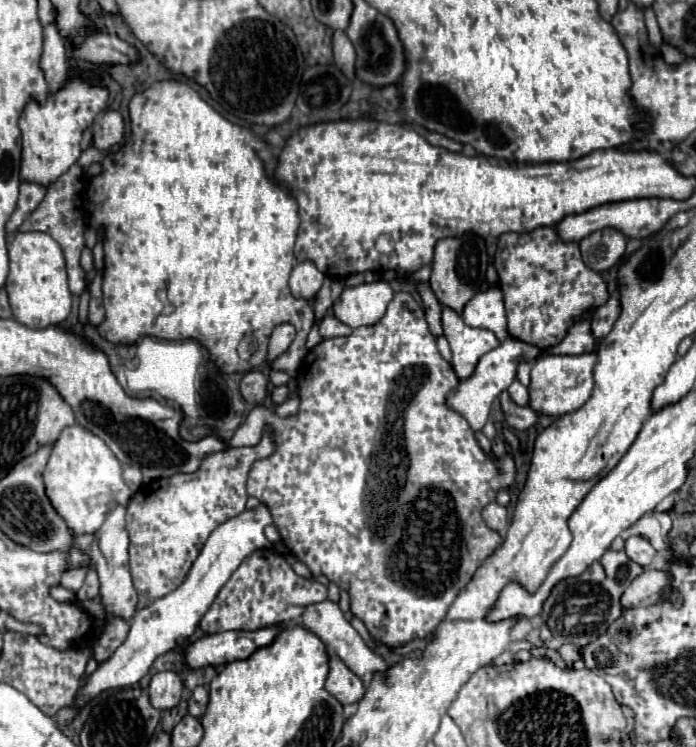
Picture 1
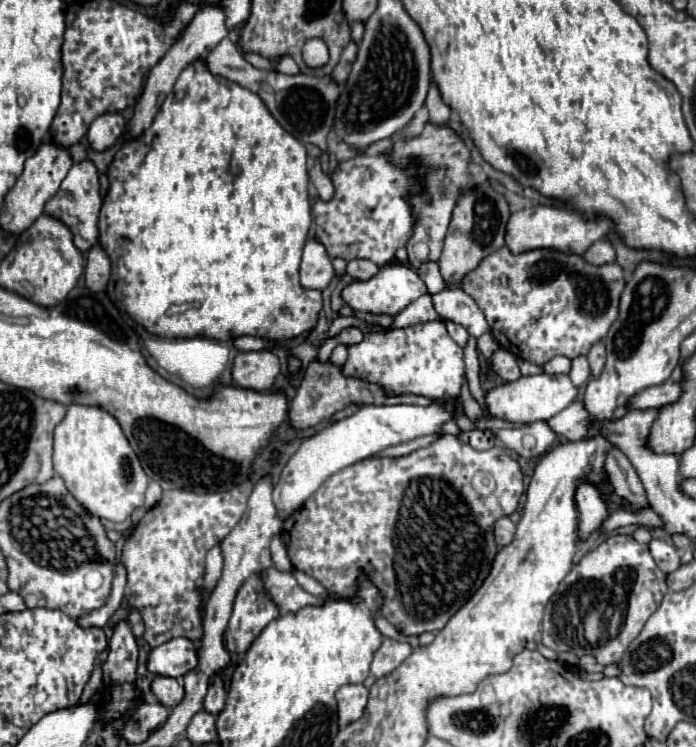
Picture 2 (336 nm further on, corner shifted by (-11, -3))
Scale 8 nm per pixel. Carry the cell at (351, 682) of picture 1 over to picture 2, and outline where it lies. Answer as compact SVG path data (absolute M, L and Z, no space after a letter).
M347 684L347 686L341 686L337 690L335 698L339 704L337 714L339 714L339 726L341 728L363 716L367 696L369 696L369 690L363 684Z

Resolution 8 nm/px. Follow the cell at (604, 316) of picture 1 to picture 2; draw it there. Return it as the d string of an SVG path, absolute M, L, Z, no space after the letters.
M597 342L597 344L589 350L587 360L589 360L591 376L599 376L599 374L603 372L603 366L605 366L605 344L603 344L603 342Z

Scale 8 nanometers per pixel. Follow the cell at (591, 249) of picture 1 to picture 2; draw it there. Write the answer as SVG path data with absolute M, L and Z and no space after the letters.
M599 240L599 242L593 242L587 248L587 252L583 254L583 258L589 264L593 264L593 266L603 266L603 264L615 262L615 250L613 250L613 246L607 240Z

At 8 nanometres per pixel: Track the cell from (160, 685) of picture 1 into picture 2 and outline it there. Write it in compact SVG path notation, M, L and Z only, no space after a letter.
M155 676L151 682L151 692L167 708L175 708L183 700L183 686L177 678Z

